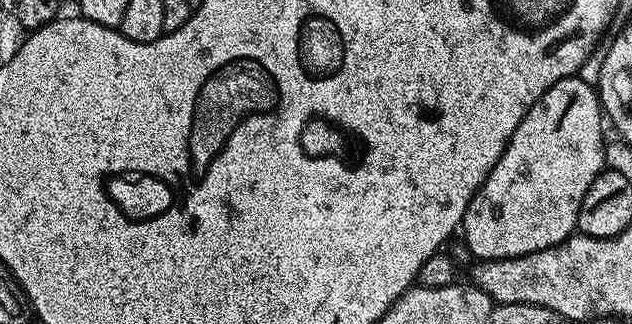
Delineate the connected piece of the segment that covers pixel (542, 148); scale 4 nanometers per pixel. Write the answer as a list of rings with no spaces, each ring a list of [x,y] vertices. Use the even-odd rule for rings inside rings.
[[[581,75],[559,79],[559,83],[555,83],[534,103],[531,111],[523,115],[523,123],[515,127],[499,163],[495,163],[491,175],[487,175],[485,182],[477,188],[465,212],[465,245],[477,261],[527,255],[574,236],[583,195],[587,195],[591,183],[606,168],[607,137],[601,134],[601,121],[603,125],[601,99],[596,88],[590,82],[588,85]]]

